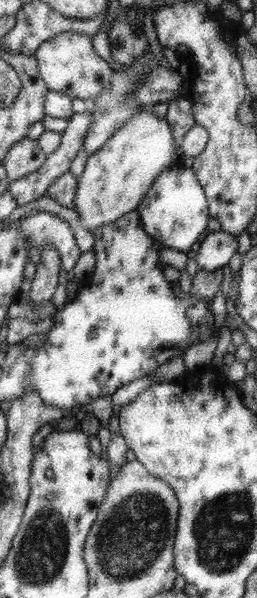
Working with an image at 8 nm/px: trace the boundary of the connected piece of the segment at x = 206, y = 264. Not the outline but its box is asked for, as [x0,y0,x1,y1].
[195,230,239,271]

